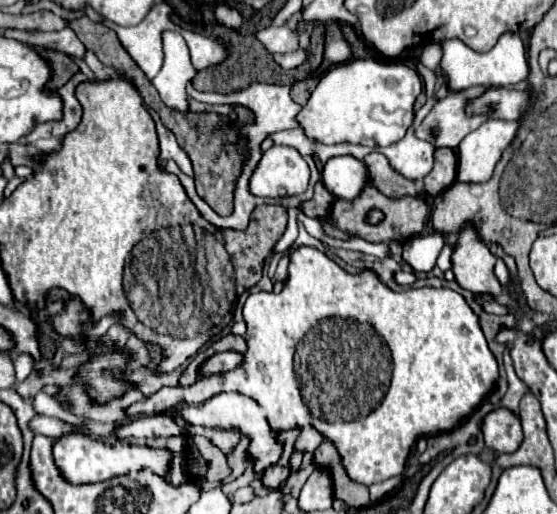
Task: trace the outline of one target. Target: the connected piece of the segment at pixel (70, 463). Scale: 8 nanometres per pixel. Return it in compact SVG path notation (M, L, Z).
M69 432L55 440L53 460L55 460L55 466L59 468L59 474L69 484L97 484L97 482L111 480L115 476L125 476L125 474L137 476L143 470L149 470L151 474L157 474L167 480L169 466L171 466L171 452L163 450L163 448L149 448L149 446L137 446L137 444L111 446L111 444L105 444L103 440L95 440L87 434Z

